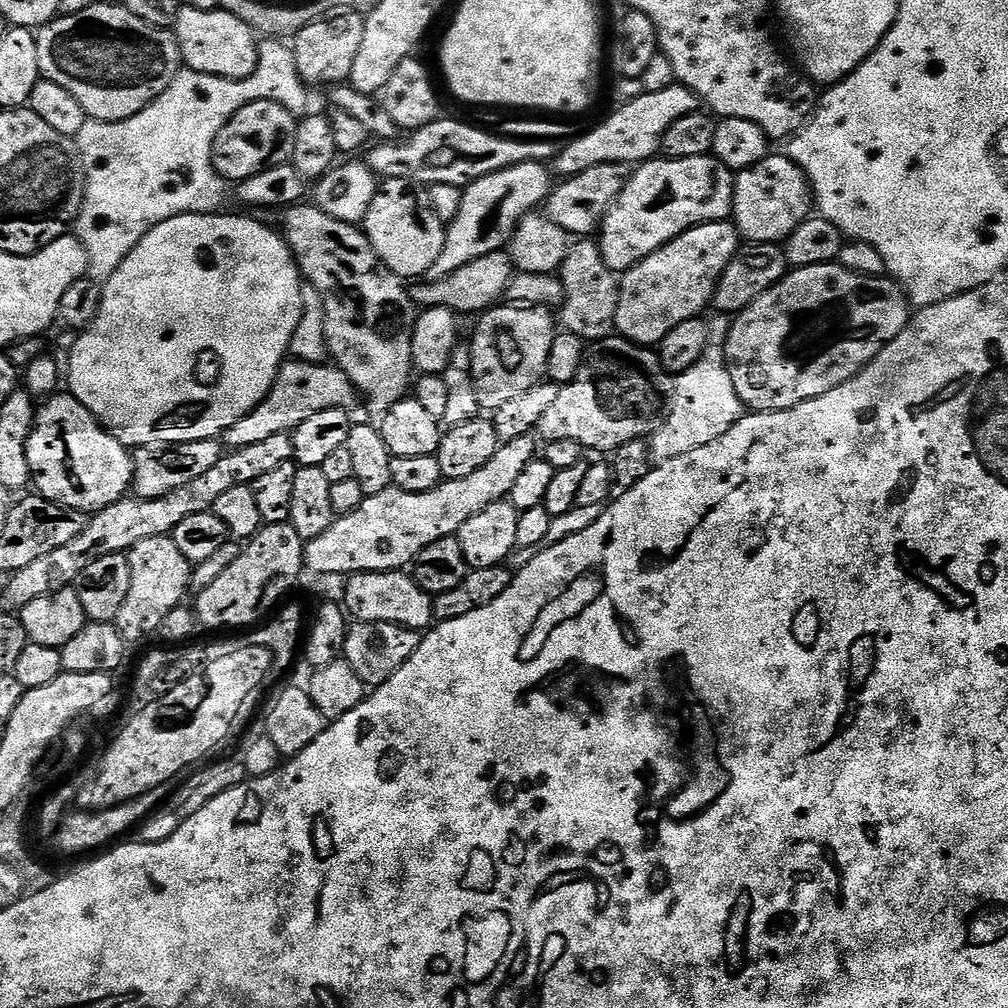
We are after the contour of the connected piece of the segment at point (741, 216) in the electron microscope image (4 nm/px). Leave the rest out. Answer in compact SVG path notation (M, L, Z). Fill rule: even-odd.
M769 154L758 166L750 166L746 170L735 173L734 202L732 203L731 219L736 231L748 244L778 244L783 245L804 220L809 219L814 212L814 197L812 188L804 171L795 164L787 154Z

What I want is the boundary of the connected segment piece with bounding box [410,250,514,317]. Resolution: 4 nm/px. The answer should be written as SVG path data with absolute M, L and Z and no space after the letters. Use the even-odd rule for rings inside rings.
M501 250L468 262L466 266L462 266L462 270L456 270L454 274L441 280L413 283L410 295L412 303L421 309L445 308L461 317L468 316L471 312L483 314L488 309L497 307L505 299L507 290L512 285L513 275L512 257L507 251Z

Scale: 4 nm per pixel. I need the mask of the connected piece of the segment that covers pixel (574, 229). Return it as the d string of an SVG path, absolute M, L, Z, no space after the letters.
M599 164L577 176L569 176L563 182L557 183L548 194L546 214L562 230L572 238L588 238L599 233L604 222L604 215L616 203L618 194L622 194L624 184L628 181L630 172L623 164Z

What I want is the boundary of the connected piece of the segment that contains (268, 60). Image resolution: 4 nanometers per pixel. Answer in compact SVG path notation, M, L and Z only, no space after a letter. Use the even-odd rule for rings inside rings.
M264 38L259 41L258 66L250 78L227 80L201 72L181 70L138 114L125 120L110 122L104 120L85 119L82 130L74 137L75 151L84 165L84 205L80 215L76 217L74 235L82 242L88 259L87 277L101 286L107 284L116 273L118 266L150 234L154 226L166 222L175 216L186 214L216 214L221 211L224 199L228 196L229 185L214 170L212 147L222 134L222 126L242 110L242 106L250 106L250 102L278 102L278 106L286 106L290 114L298 118L309 115L309 85L298 74L298 66L294 62L294 54L287 43L276 38Z

